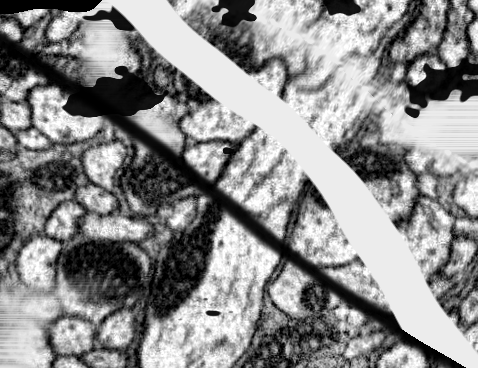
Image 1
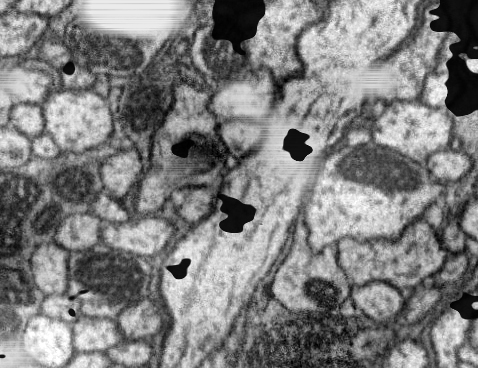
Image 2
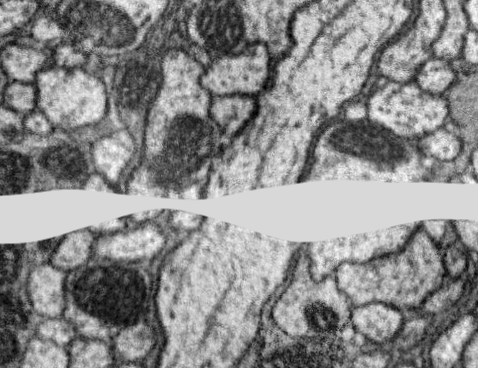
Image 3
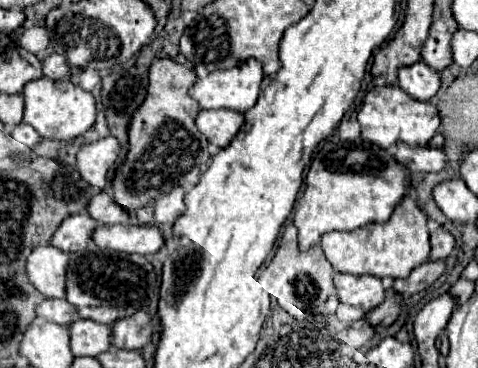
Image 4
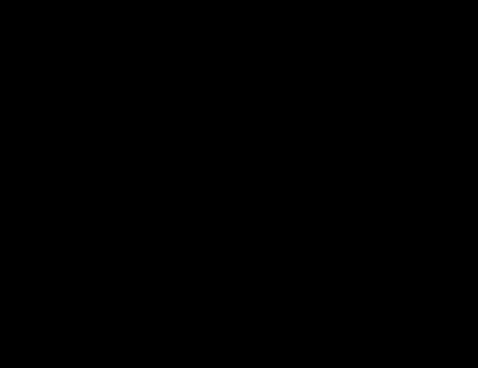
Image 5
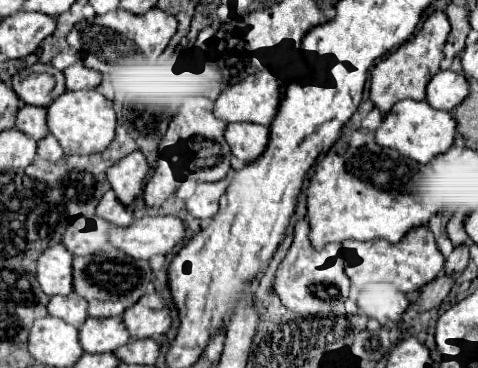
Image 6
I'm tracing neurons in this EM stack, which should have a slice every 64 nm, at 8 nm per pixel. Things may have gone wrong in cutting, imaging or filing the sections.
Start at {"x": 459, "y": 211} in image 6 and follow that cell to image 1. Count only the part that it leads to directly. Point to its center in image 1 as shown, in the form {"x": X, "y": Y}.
{"x": 464, "y": 249}

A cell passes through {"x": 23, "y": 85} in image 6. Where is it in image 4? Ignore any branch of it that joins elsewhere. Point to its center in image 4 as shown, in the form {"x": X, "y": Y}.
{"x": 8, "y": 71}

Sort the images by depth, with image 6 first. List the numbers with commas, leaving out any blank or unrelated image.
6, 2, 3, 4, 1

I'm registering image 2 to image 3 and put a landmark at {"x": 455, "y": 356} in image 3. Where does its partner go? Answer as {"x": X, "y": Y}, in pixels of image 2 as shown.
{"x": 453, "y": 335}

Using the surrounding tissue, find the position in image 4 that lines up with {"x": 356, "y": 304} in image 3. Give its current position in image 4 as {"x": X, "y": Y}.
{"x": 343, "y": 274}

